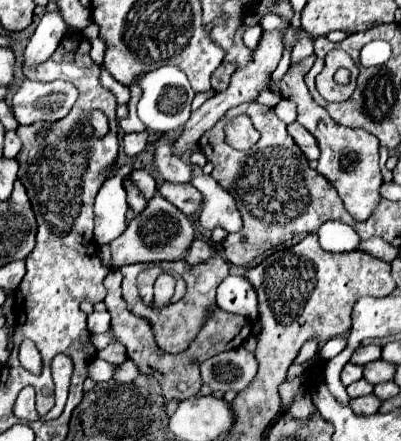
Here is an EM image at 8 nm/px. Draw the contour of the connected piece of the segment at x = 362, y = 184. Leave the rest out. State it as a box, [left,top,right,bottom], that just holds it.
[270,55,382,221]

